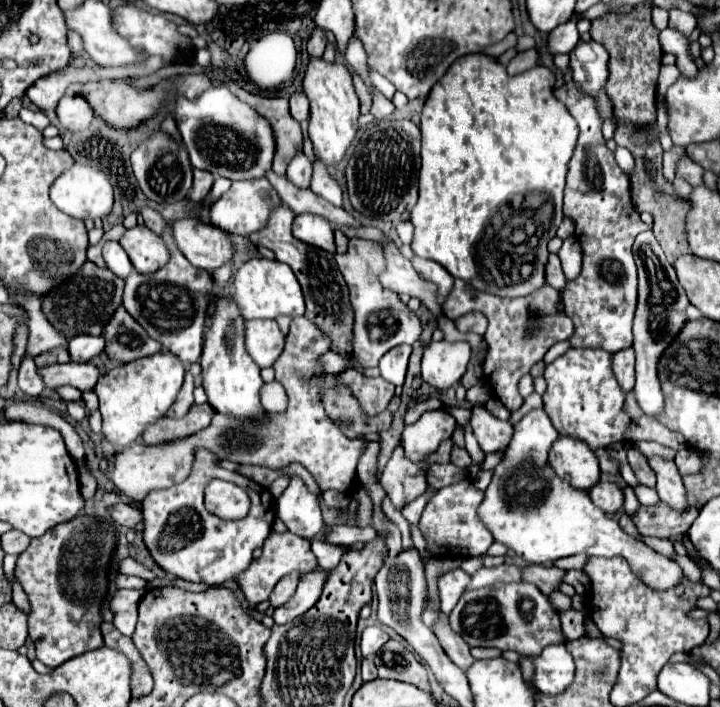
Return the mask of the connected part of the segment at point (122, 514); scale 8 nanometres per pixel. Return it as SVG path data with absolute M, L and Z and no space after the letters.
M119 503L108 508L108 510L110 510L110 516L112 516L114 524L134 528L138 522L142 522L142 514L131 504Z

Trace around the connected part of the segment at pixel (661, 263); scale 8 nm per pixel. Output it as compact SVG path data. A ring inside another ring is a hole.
M642 232L634 240L634 260L638 266L638 306L634 320L634 350L636 350L636 400L648 416L662 412L664 396L658 382L658 360L670 346L672 338L682 330L686 318L686 306L690 304L684 288L680 286L672 264L668 264L658 240L652 232Z

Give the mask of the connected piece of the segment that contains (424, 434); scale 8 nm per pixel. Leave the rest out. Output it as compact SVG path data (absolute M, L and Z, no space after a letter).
M444 410L424 412L418 422L410 424L402 432L402 446L410 460L424 460L432 454L444 438L454 432L456 420Z

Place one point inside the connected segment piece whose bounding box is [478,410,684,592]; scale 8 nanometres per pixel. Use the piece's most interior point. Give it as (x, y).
(530, 510)

